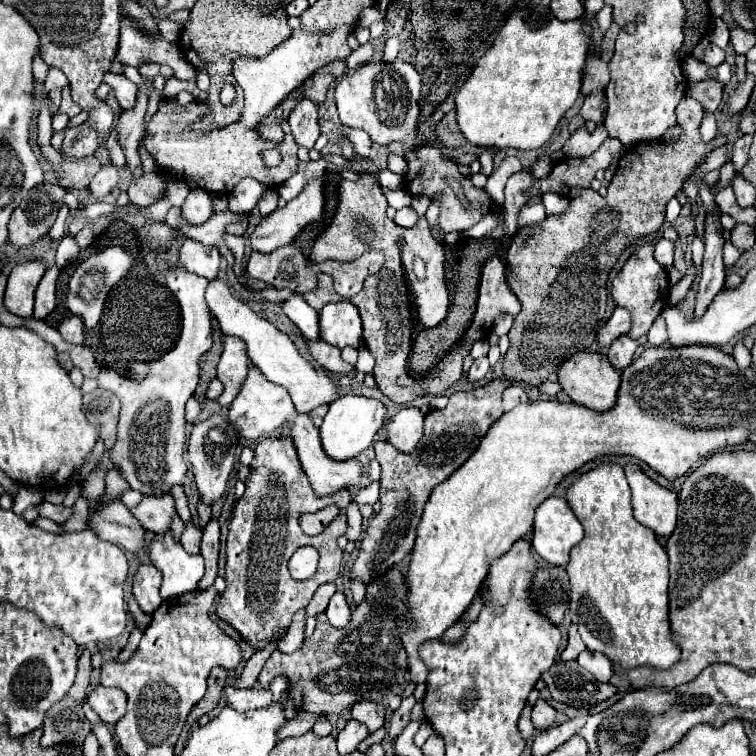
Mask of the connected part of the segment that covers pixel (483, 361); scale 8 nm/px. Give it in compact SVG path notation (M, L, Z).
M480 357L480 359L476 359L476 361L472 363L472 367L470 367L470 371L468 371L468 381L470 381L470 383L480 381L480 379L486 377L488 371L490 371L488 359L486 359L486 357Z

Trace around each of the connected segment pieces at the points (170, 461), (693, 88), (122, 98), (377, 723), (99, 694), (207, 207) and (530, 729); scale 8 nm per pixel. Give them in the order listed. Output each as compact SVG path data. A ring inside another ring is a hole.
M166 269L164 279L162 279L162 285L166 285L166 287L174 293L174 297L176 297L176 301L178 301L178 305L180 305L180 313L182 313L182 331L180 331L180 337L178 337L178 341L176 341L174 349L170 349L162 359L152 361L152 375L146 375L142 381L124 379L124 377L112 369L101 369L98 377L96 378L99 387L102 387L102 389L110 389L116 397L120 397L120 403L122 403L120 423L118 423L118 441L116 441L114 449L110 451L110 461L112 461L114 469L118 469L118 471L120 471L120 475L128 481L128 485L130 485L132 489L136 489L136 491L144 493L144 495L164 495L164 493L170 493L170 487L172 487L172 485L180 485L180 483L184 483L184 477L186 477L186 463L184 463L184 439L186 439L184 405L186 405L186 401L194 395L194 389L196 389L196 385L198 385L198 361L200 361L200 357L202 357L202 355L212 347L212 325L210 325L210 317L212 317L212 315L210 315L210 309L208 309L206 299L204 299L204 291L206 291L208 281L206 281L204 277L198 277L198 275L188 273L188 271L184 271L184 269Z
M706 77L704 81L698 83L690 83L686 95L698 99L702 103L702 107L710 113L714 113L722 101L724 95L724 87L720 87L720 83L714 81L714 77Z
M106 73L106 75L104 75L104 83L108 83L108 85L114 89L114 95L116 95L116 99L118 99L118 103L120 103L122 109L134 107L138 87L136 87L130 79L126 79L124 75Z
M358 701L354 707L352 707L352 719L364 723L368 727L368 731L376 731L384 725L384 715L386 715L386 709L382 703L374 703L374 701Z
M94 687L88 695L88 703L106 725L116 725L126 715L126 695L116 687Z
M188 193L184 205L182 205L182 215L192 223L192 225L202 225L208 221L212 215L212 197L204 193Z
M526 705L526 707L522 709L520 723L518 723L518 729L520 729L520 733L522 733L524 739L528 739L528 737L534 735L534 725L532 725L532 721L530 721L530 711L532 711L532 707Z

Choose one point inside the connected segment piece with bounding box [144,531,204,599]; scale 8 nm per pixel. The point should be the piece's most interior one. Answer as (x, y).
(181, 572)

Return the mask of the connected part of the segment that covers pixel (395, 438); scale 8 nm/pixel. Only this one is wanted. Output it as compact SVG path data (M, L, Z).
M416 407L400 409L394 417L384 425L386 441L390 441L398 451L410 453L416 449L418 441L424 435L424 415Z

